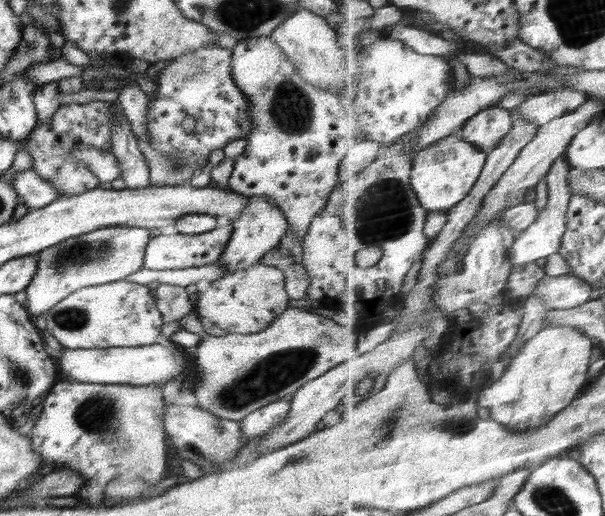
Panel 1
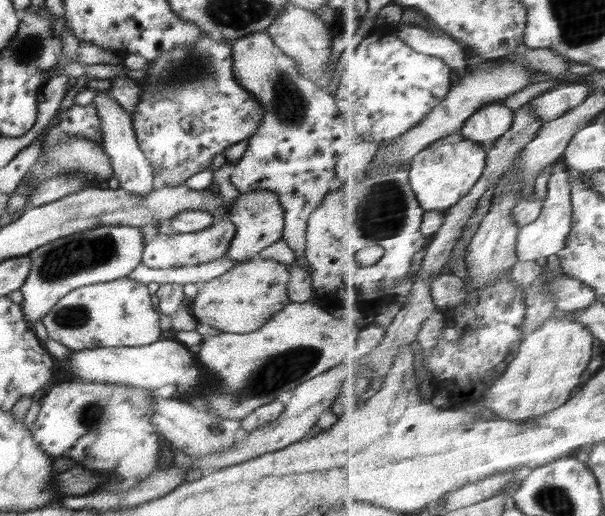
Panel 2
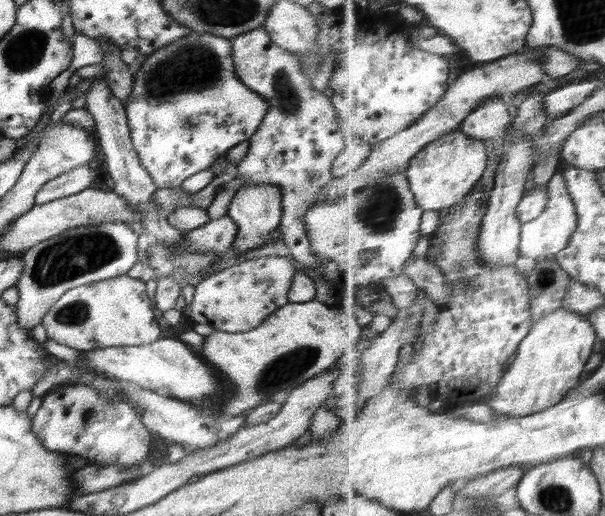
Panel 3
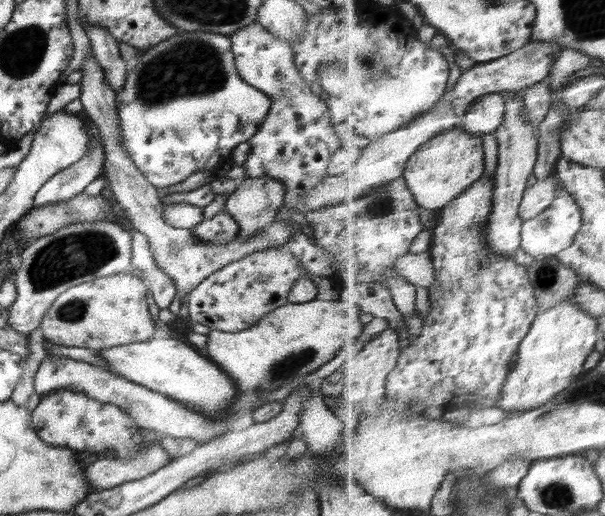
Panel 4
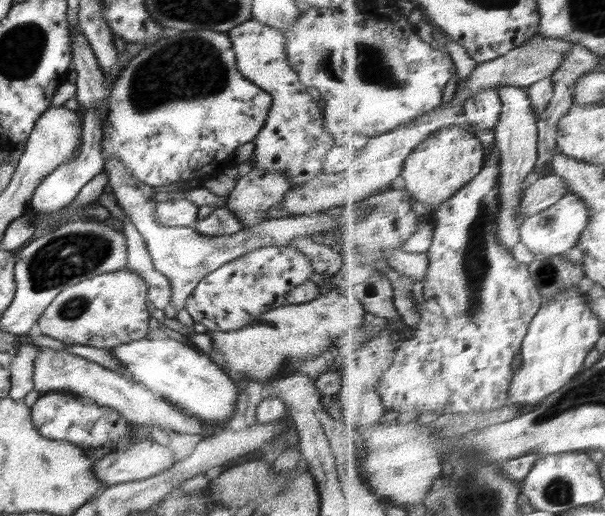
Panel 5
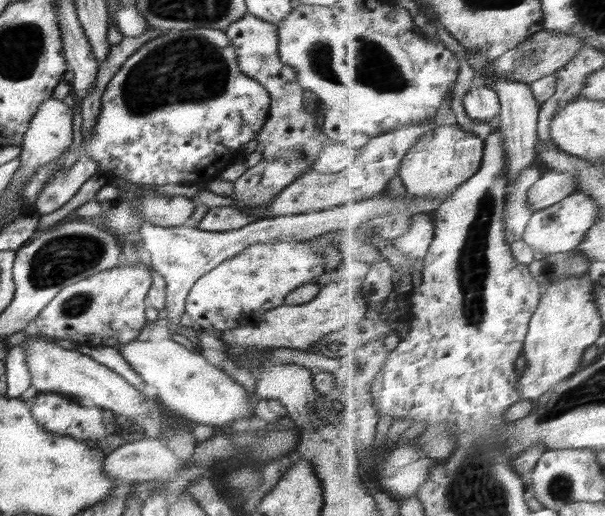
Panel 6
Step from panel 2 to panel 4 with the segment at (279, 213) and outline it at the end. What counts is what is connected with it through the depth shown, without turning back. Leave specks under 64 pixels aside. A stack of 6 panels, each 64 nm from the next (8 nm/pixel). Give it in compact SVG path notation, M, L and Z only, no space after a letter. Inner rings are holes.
M246 177L242 185L228 196L223 210L238 223L241 239L249 240L276 220L285 194L286 187L280 181Z

